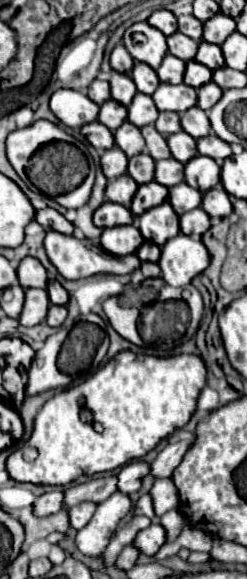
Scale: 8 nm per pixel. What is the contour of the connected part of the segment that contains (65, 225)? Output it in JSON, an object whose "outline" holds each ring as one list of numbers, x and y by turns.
{"outline":[[53,208,37,210,35,220,43,226,45,232,55,230,55,232,61,232,61,234,73,234,73,224,67,222,67,220,65,220,57,210,53,210]]}

